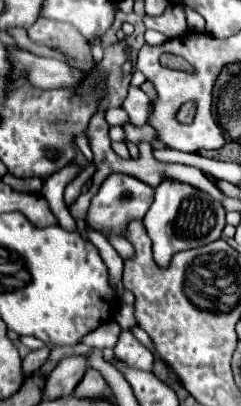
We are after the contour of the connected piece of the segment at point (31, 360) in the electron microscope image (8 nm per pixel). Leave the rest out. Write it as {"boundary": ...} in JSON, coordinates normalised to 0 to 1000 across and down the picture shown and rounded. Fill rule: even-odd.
{"boundary":[[[174,855],[174,860],[149,860],[149,865],[124,865],[116,879],[91,889],[91,904],[100,904],[100,924],[124,924],[133,914],[166,909],[183,899],[183,889],[199,884],[207,874],[207,855]]]}

